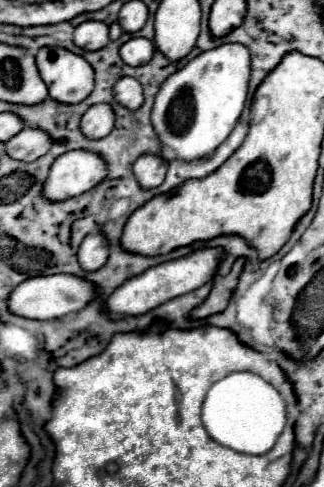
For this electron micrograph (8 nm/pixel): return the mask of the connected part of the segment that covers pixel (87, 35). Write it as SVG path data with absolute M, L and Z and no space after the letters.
M83 22L75 28L73 42L85 50L101 50L109 44L109 28L103 22Z

